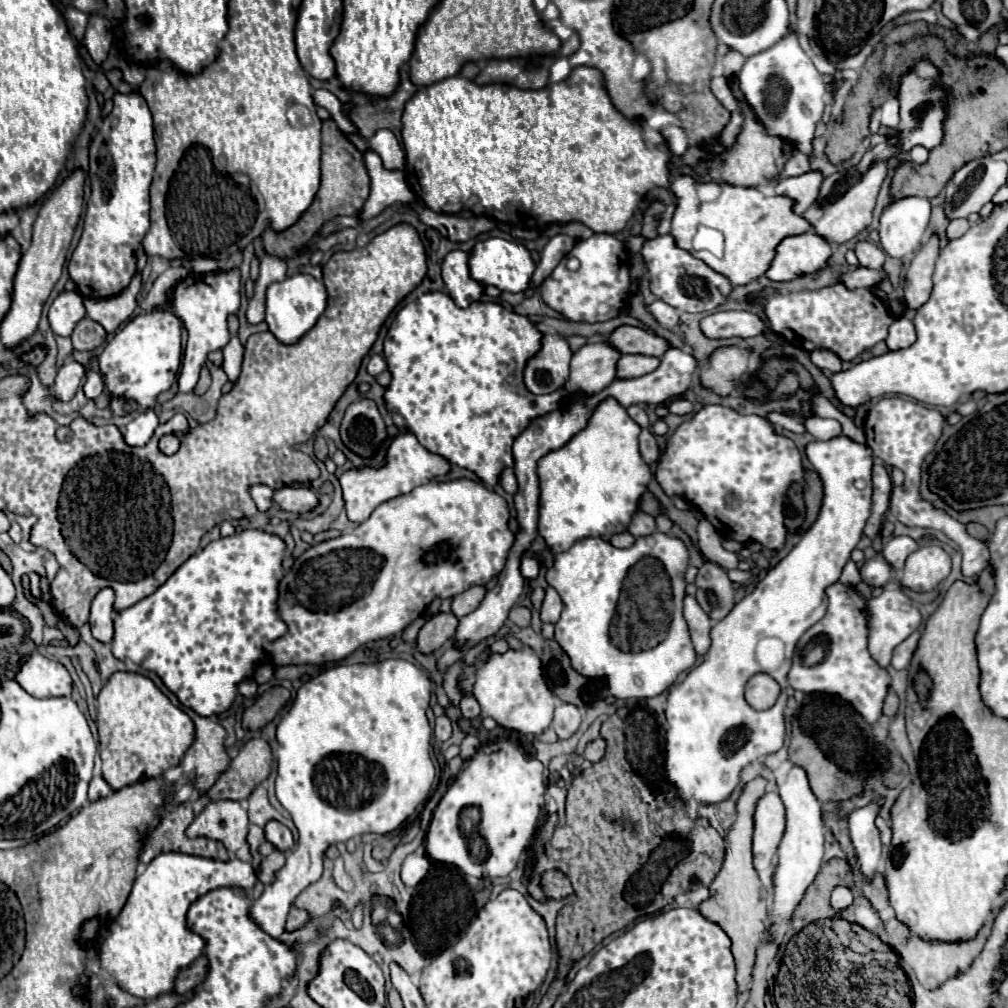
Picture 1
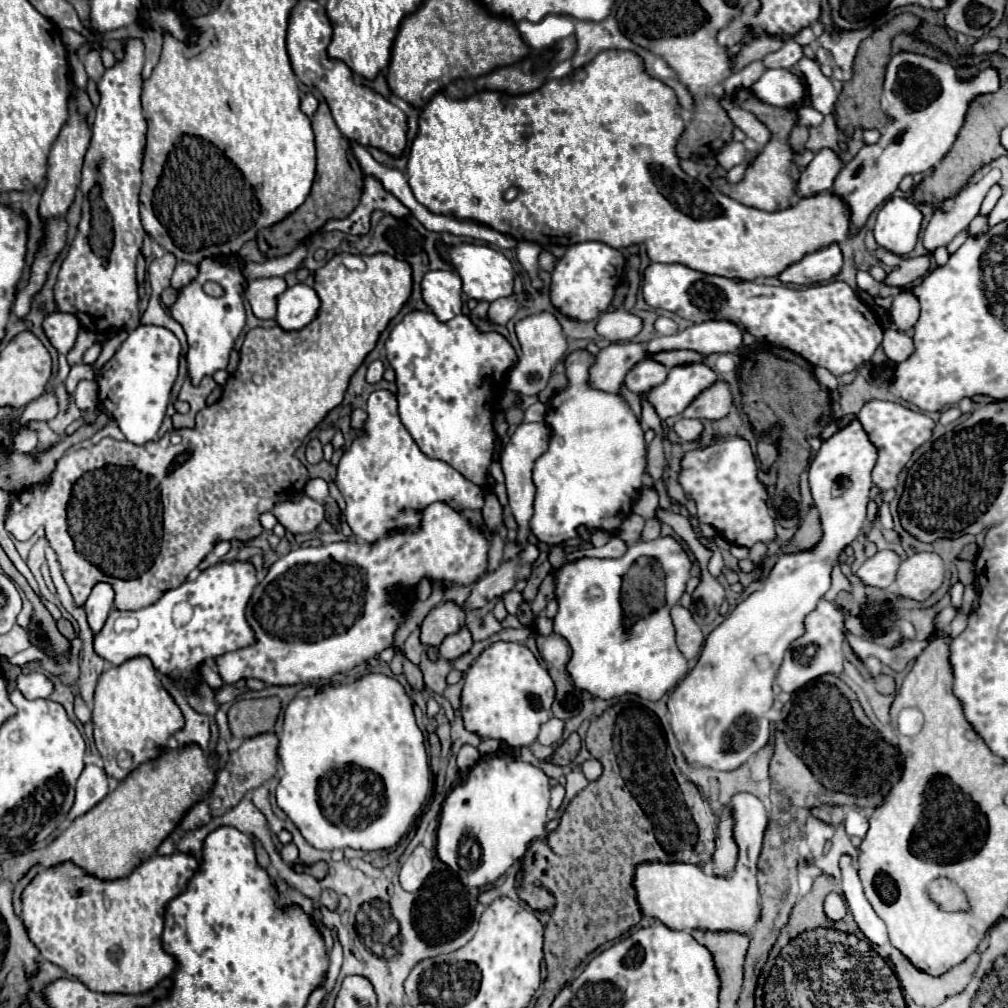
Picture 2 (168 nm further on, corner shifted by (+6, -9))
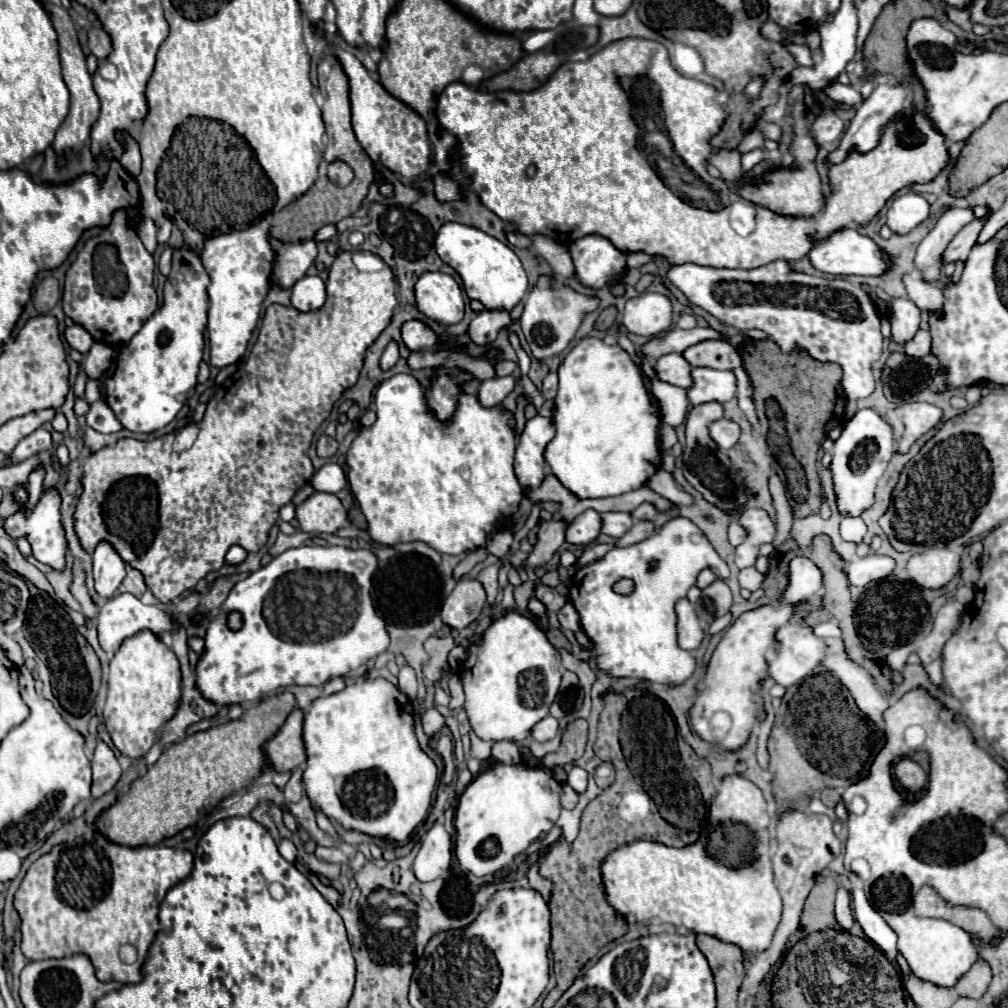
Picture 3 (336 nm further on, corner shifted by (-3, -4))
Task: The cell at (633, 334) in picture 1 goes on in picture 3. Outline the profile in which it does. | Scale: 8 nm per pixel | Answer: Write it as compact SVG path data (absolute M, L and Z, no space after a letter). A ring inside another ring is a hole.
M725 339L701 341L683 351L683 357L693 367L713 367L713 369L735 369L741 365L739 351Z

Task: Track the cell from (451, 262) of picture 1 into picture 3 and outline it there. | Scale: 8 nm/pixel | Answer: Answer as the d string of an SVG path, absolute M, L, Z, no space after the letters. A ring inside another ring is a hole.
M439 271L423 273L415 285L415 295L419 311L429 319L443 325L455 325L463 319L465 299L451 275Z

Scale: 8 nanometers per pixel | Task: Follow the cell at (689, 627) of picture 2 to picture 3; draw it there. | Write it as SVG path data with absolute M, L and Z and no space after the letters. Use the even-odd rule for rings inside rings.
M679 599L675 611L677 611L677 617L679 617L679 621L677 621L679 647L687 649L687 651L695 651L701 645L705 633L699 625L699 619L697 619L693 605L689 603L689 599Z

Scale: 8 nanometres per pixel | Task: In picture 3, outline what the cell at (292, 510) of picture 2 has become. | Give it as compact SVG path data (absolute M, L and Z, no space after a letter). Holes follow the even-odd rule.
M313 493L307 501L297 505L295 517L307 533L335 533L341 527L349 527L347 511L331 493Z

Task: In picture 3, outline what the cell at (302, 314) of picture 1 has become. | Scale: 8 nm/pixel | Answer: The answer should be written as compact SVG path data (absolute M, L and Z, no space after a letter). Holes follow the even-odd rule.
M303 277L293 285L291 305L301 311L317 311L325 303L325 283L321 277Z

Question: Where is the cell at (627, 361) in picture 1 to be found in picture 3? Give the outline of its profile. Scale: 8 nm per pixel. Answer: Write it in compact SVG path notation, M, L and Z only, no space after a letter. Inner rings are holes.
M679 353L663 355L661 359L657 359L653 363L653 369L655 369L659 381L671 383L671 385L677 385L677 387L683 387L683 389L689 387L689 383L691 383L691 379L689 379L691 365Z

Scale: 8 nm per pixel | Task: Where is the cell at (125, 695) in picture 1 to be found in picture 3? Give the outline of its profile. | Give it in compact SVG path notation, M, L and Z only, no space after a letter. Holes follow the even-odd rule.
M141 631L137 633L137 637L125 639L121 649L111 659L107 685L109 687L107 687L107 703L103 709L103 721L115 747L125 757L131 757L131 759L145 757L149 749L159 741L161 727L169 719L173 719L181 701L181 673L179 673L177 657L157 639L157 635L153 635L151 631Z

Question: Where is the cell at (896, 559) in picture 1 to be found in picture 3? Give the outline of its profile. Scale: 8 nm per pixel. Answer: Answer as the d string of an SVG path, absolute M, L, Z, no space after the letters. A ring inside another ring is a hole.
M867 555L845 567L849 583L857 587L865 587L869 581L885 579L893 573L893 569L895 569L895 559L885 555Z

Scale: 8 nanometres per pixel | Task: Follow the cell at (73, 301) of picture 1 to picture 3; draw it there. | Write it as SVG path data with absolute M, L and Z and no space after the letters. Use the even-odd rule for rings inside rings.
M71 325L71 327L67 327L65 329L65 341L69 343L69 347L71 349L77 349L79 353L87 353L89 351L89 347L91 347L91 343L93 343L93 337L89 335L89 331L85 329L85 327L81 327L81 325Z

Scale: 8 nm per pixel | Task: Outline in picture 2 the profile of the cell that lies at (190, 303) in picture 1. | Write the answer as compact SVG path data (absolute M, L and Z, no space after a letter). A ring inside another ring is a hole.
M226 256L224 262L220 258L204 258L198 266L198 276L178 292L176 302L172 304L172 318L182 324L188 336L188 372L194 384L198 384L204 376L212 376L216 370L224 370L228 366L230 350L238 334L246 324L246 308L244 308L244 286L246 278L240 270L238 256ZM206 280L218 282L224 288L220 298L212 298L202 290Z

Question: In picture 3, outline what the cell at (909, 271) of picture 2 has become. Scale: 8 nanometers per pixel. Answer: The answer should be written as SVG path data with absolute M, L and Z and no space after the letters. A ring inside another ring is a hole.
M975 219L975 221L971 221L969 225L965 225L965 227L953 237L953 241L947 245L947 249L945 249L943 255L941 255L941 261L943 261L943 263L965 261L971 251L971 247L977 243L977 237L979 237L979 231L981 231L983 223L985 223L985 221Z

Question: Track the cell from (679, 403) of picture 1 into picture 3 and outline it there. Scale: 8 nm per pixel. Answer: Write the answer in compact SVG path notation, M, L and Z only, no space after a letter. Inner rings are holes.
M719 419L709 425L709 435L719 449L729 449L739 439L739 425L729 419Z

